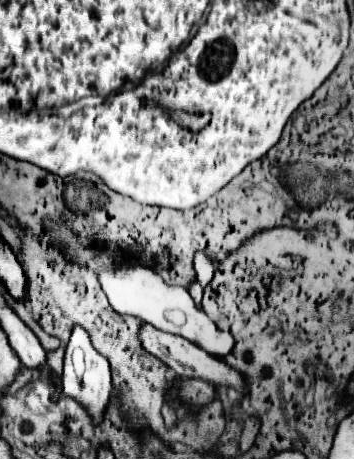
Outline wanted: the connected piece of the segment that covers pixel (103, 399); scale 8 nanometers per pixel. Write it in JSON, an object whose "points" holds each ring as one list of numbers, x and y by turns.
{"points":[[81,325,73,327,71,339,69,339,67,349,65,349,65,367,63,367,63,375,61,375,61,387,63,387,63,395,73,397,81,405,85,405,85,409,91,413,93,421,97,421,97,423,101,421,103,411,105,411,105,407,109,403,109,397,113,393,111,369,107,365,107,357,103,357,91,345,91,337]]}

